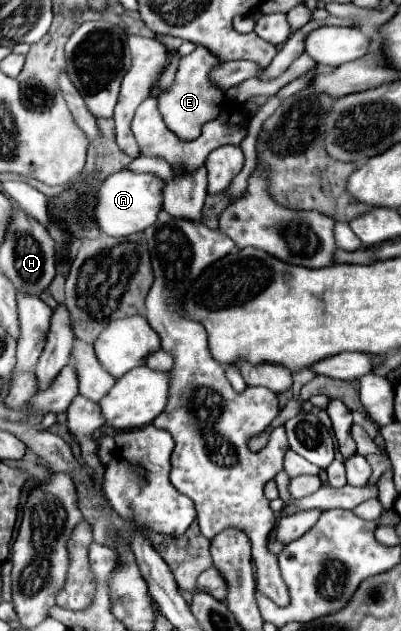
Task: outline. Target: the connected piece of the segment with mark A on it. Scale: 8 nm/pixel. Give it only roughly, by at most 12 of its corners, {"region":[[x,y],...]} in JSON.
{"region":[[129,169],[95,195],[101,233],[127,237],[153,225],[163,179]]}

